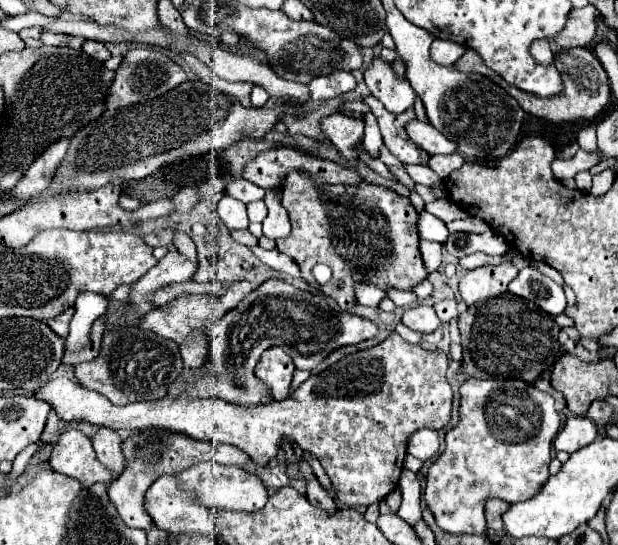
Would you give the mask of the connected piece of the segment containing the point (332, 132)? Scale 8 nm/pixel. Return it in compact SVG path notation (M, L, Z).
M336 112L336 114L322 118L320 128L326 134L326 138L338 148L338 152L342 156L346 156L350 162L358 158L354 152L354 146L360 144L362 136L364 136L362 118L354 118L354 116Z

